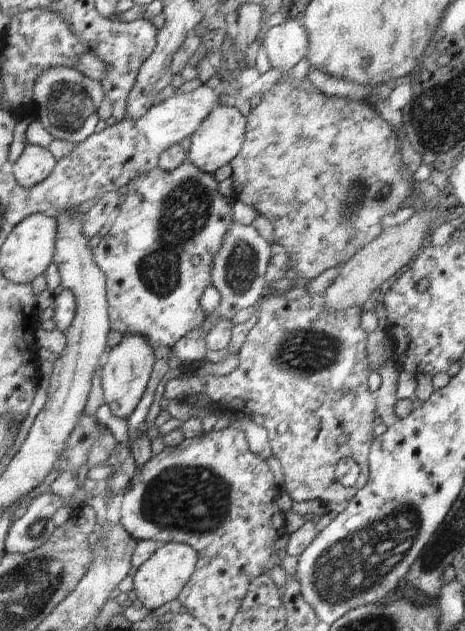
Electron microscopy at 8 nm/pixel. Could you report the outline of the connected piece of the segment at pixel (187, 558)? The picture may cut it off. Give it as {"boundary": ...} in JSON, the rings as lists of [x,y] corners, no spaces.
{"boundary":[[[165,543],[138,568],[133,576],[132,596],[139,599],[145,608],[157,610],[163,604],[178,598],[183,587],[190,581],[198,559],[198,552],[183,543]]]}

